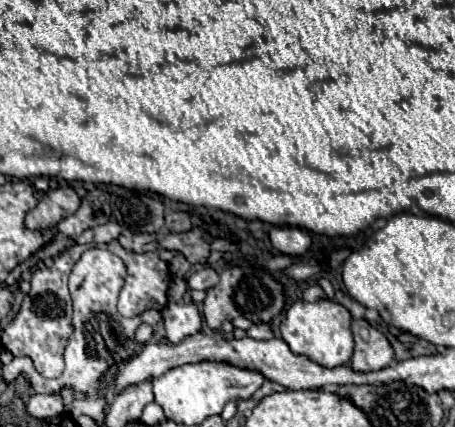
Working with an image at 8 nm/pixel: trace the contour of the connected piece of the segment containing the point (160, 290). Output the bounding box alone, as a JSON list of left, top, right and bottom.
[108,241,172,317]

